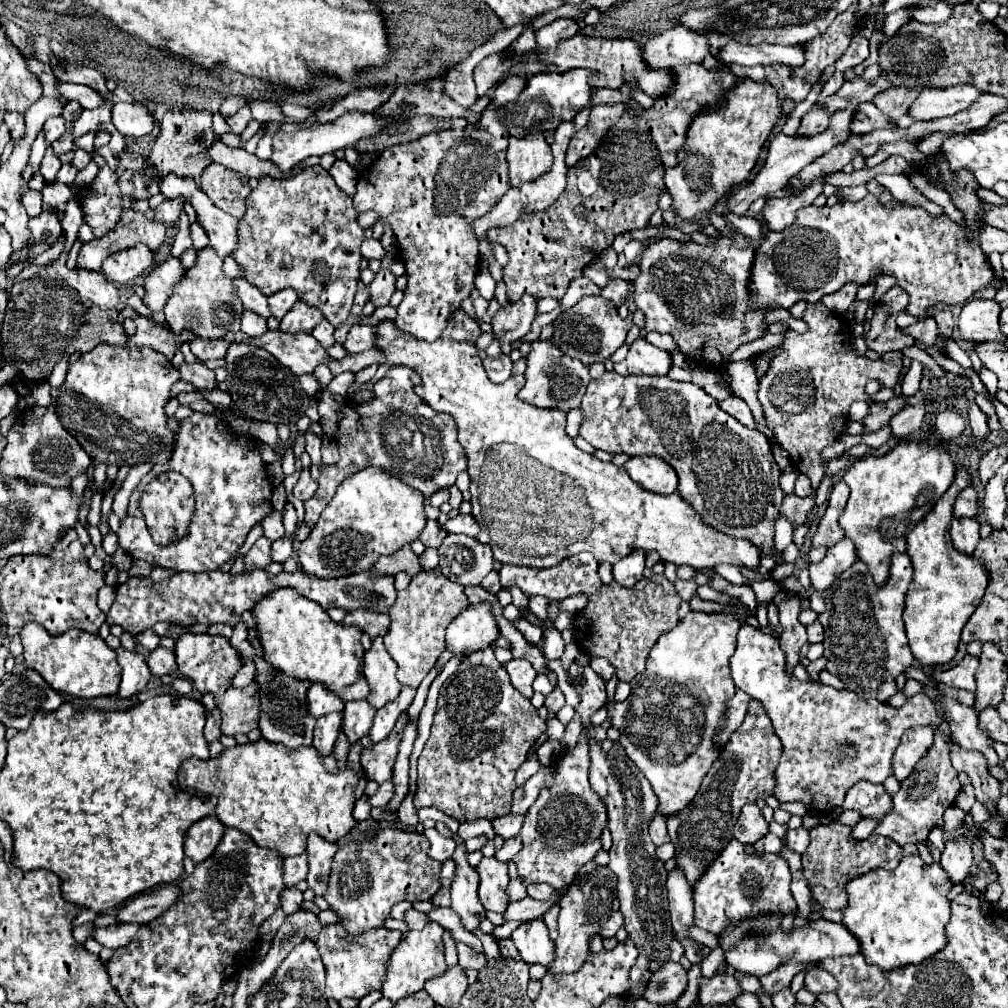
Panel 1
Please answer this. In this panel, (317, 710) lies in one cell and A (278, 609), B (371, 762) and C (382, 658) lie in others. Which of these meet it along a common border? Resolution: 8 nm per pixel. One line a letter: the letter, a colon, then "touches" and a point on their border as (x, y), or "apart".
A: touches (330, 690)
B: apart
C: apart

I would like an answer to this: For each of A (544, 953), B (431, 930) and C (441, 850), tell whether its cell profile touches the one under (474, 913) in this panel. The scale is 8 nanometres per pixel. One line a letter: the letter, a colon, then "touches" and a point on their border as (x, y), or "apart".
A: apart
B: apart
C: touches (455, 847)

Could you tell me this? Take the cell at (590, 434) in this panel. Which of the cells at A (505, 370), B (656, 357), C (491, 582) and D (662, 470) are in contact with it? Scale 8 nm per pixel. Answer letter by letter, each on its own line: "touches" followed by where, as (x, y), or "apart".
A: apart
B: touches (648, 374)
C: apart
D: touches (665, 462)

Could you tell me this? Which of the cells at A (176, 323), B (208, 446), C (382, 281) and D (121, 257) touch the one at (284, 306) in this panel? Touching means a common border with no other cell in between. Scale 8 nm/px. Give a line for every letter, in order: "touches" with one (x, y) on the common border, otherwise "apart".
A: apart
B: apart
C: apart
D: apart

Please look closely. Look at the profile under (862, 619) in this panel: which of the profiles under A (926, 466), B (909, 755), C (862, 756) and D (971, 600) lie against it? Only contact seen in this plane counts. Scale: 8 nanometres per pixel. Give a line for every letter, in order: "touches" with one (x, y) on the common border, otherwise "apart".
A: touches (888, 570)
B: apart
C: touches (865, 698)
D: touches (904, 606)

